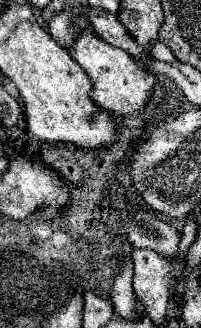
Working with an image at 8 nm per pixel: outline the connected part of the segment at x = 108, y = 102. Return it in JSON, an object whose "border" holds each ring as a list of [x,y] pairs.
{"border":[[[83,29],[83,33],[79,33],[77,39],[73,41],[69,55],[91,77],[91,85],[93,85],[91,101],[95,105],[119,115],[131,115],[145,107],[153,91],[155,77],[149,71],[139,69],[139,65],[135,65],[135,61],[131,61],[131,55],[127,55],[123,49],[99,41],[99,37],[95,37],[89,29]]]}

